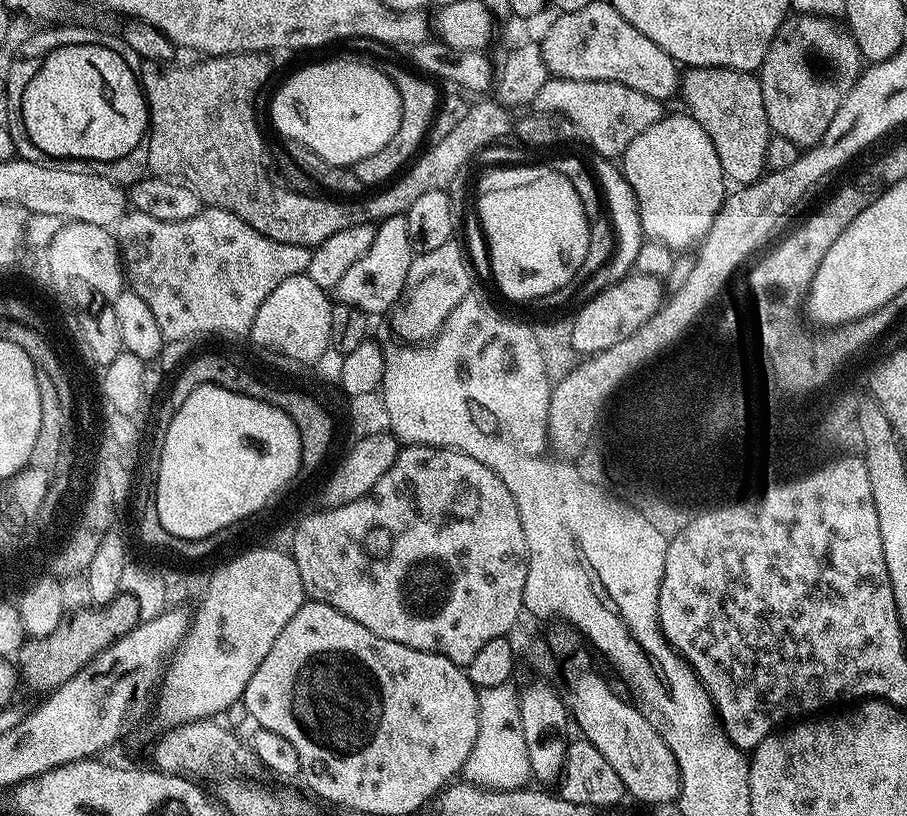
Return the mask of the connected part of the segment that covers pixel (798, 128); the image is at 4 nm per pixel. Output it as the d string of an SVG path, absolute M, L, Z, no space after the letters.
M789 15L770 42L770 50L766 50L766 58L758 70L769 129L775 135L788 138L801 150L807 150L824 139L830 118L838 114L842 98L852 89L862 71L862 57L851 35L844 30L839 32L829 24L827 19L821 17Z

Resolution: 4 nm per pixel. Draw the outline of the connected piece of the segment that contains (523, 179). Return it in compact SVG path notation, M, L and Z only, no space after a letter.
M498 166L494 172L488 172L480 180L476 192L476 209L475 215L478 217L481 227L483 228L484 237L487 240L488 256L491 260L491 279L496 280L500 287L500 292L504 296L509 296L512 300L536 300L539 301L545 296L549 296L554 290L562 286L573 283L577 279L582 262L586 258L588 249L588 219L584 213L582 202L578 198L578 190L570 186L570 182L562 175L558 174L552 167L528 168L529 166Z

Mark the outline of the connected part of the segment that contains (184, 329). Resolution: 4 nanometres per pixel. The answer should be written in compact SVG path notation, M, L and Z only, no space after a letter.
M211 206L201 207L200 212L194 214L192 218L186 218L178 222L166 222L158 218L150 218L150 214L142 214L132 210L120 219L120 223L114 229L114 235L116 243L120 245L120 259L127 287L131 291L136 292L138 298L142 298L142 302L146 302L146 306L150 306L150 311L154 313L154 318L157 319L158 326L162 329L164 339L168 342L172 342L172 340L188 340L191 336L202 335L203 332L247 333L254 322L254 314L258 314L258 306L262 306L262 302L266 302L266 298L270 298L270 293L281 282L286 282L286 278L305 275L308 270L308 263L312 257L309 249L302 246L290 246L286 242L274 242L274 238L266 238L266 234L258 234L258 230L254 230L254 226L242 222L242 218L238 218L238 214L234 214L230 210L222 210L221 208L213 208Z

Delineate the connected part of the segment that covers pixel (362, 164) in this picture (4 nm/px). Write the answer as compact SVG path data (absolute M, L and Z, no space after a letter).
M411 67L408 68L391 69L390 72L402 98L402 118L398 122L398 134L394 134L394 138L390 138L390 142L386 142L386 146L382 146L378 154L370 154L370 158L362 158L356 165L353 165L359 185L387 185L421 151L428 132L432 128L432 121L436 118L436 110L442 99L441 93L439 91L436 93L435 86L437 85L427 75Z

